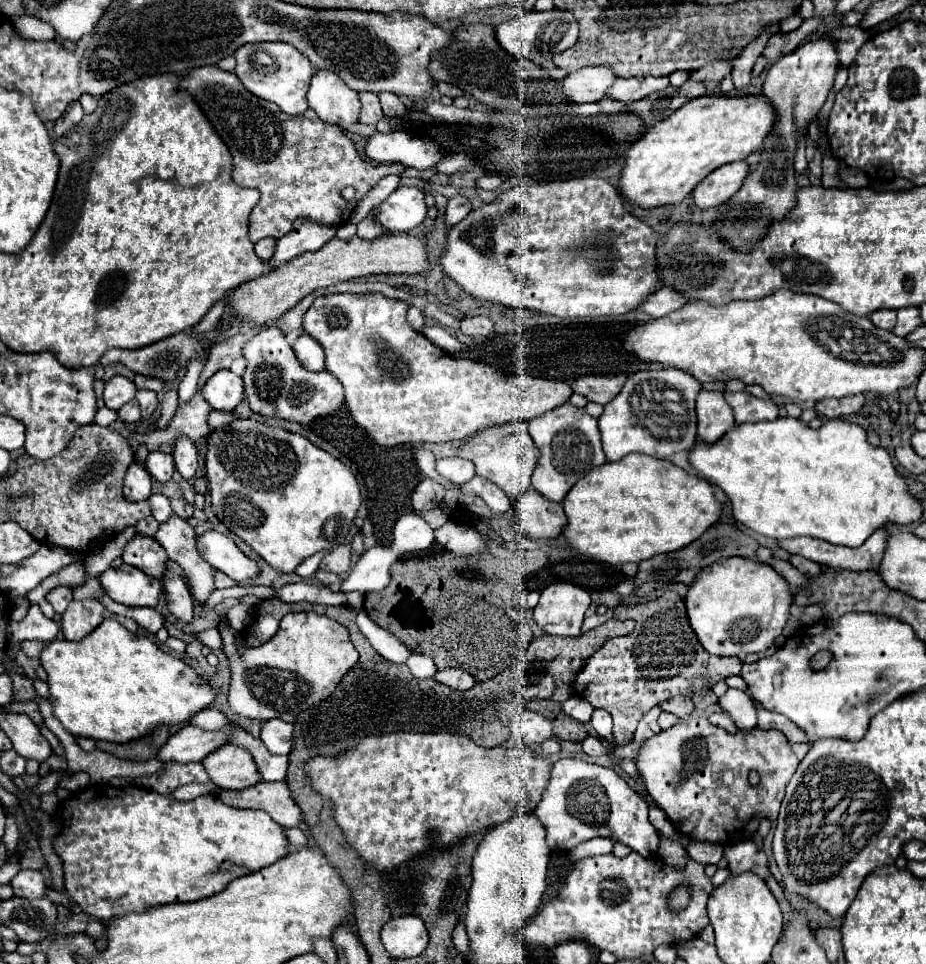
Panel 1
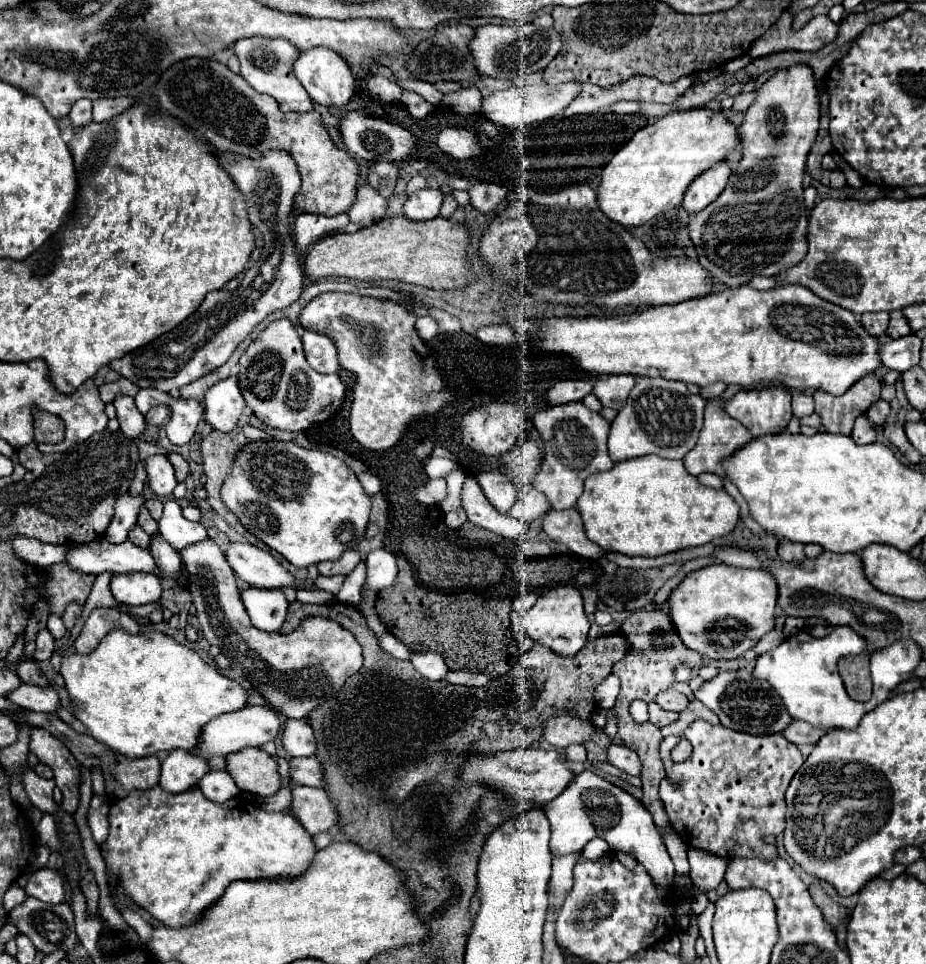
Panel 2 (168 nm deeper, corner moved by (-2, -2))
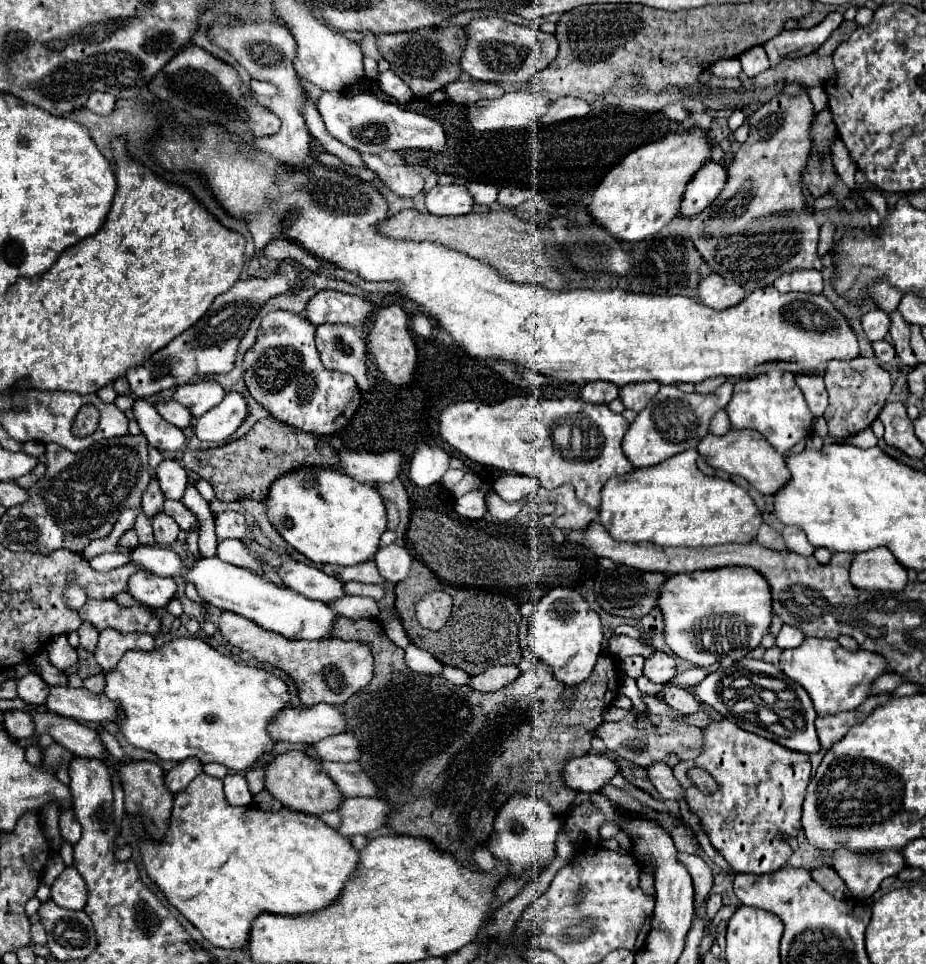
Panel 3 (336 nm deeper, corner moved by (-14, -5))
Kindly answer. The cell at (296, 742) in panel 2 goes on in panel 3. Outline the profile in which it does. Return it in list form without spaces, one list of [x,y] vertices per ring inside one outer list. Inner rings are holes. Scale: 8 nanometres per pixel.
[[[344,732],[340,736],[330,736],[318,744],[314,744],[320,760],[332,762],[356,762],[360,760],[360,740],[352,732]]]

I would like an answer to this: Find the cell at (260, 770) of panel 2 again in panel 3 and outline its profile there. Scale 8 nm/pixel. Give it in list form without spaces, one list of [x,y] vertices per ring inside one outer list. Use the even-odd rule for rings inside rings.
[[[284,752],[278,754],[266,768],[266,790],[280,800],[286,808],[290,810],[298,810],[304,812],[308,816],[320,816],[324,812],[334,812],[338,810],[338,804],[342,804],[344,796],[338,790],[338,786],[330,780],[330,776],[326,776],[326,772],[322,772],[322,764],[314,758],[310,758],[304,752]]]

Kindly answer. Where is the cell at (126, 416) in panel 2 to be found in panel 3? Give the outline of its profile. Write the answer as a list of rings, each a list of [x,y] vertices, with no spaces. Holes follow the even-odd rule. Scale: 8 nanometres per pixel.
[[[136,400],[134,404],[136,422],[140,424],[140,430],[148,438],[148,444],[158,450],[180,450],[186,442],[186,436],[180,428],[166,422],[150,402]]]

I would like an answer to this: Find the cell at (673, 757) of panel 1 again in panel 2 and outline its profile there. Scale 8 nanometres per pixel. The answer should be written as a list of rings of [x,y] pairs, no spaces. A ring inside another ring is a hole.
[[[708,721],[690,723],[684,737],[692,743],[692,755],[682,763],[670,759],[672,747],[680,741],[678,737],[664,737],[660,743],[666,777],[658,793],[674,831],[688,847],[704,849],[724,859],[774,859],[776,845],[770,849],[764,837],[780,835],[786,827],[784,793],[804,763],[798,747],[780,733],[750,735],[724,725],[710,725]]]

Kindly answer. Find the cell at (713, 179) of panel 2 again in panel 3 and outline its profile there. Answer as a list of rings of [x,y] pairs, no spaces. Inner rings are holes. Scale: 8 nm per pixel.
[[[706,162],[686,184],[682,202],[680,202],[680,214],[682,216],[696,216],[706,206],[712,204],[712,200],[722,192],[724,184],[728,180],[726,168],[716,162]]]

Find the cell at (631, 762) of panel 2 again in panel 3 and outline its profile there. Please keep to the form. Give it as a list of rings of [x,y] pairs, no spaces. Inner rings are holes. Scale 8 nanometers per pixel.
[[[658,762],[658,764],[652,764],[648,768],[648,776],[652,780],[652,784],[656,786],[656,790],[660,792],[662,798],[666,800],[686,800],[686,792],[682,792],[682,786],[678,786],[678,782],[674,780],[674,774],[672,774],[672,768]]]

